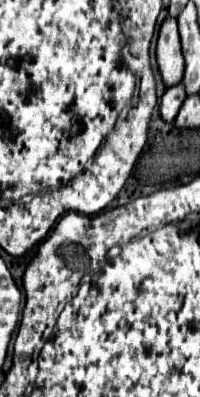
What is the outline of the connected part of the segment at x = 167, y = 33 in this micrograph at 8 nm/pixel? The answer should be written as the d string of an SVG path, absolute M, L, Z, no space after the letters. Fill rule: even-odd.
M166 17L160 27L156 57L158 57L160 75L166 83L166 87L180 83L184 77L184 55L182 55L180 35L178 35L178 27L176 27L174 17Z

